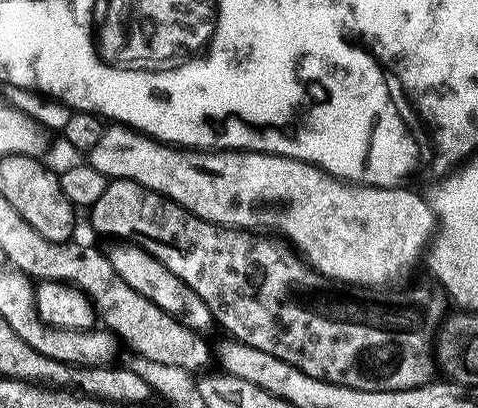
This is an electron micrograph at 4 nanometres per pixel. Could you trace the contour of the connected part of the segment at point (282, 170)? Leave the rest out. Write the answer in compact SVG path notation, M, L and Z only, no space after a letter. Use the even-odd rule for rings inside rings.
M124 123L106 128L103 139L89 149L87 163L112 180L139 183L212 225L250 231L278 229L282 233L278 234L317 272L354 287L385 287L396 282L393 280L420 255L421 248L424 245L426 248L435 229L428 200L406 187L375 189L372 185L346 183L324 173L317 165L270 153L247 153L243 149L206 151L167 145Z

